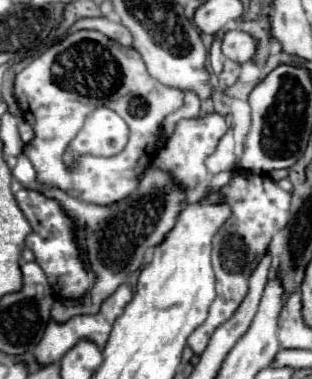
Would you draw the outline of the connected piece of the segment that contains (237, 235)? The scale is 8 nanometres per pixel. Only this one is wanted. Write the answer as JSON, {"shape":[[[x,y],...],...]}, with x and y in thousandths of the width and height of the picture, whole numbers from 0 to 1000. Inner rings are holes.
{"shape":[[[753,456],[734,488],[708,499],[708,515],[747,551],[747,567],[708,604],[708,625],[683,636],[683,715],[696,731],[696,789],[670,815],[670,836],[612,879],[606,916],[644,937],[670,905],[683,873],[747,836],[760,810],[792,778],[792,741],[817,715],[837,678],[856,668],[869,625],[913,604],[926,588],[926,530],[933,515],[913,509],[862,462],[811,462],[811,456]]]}

